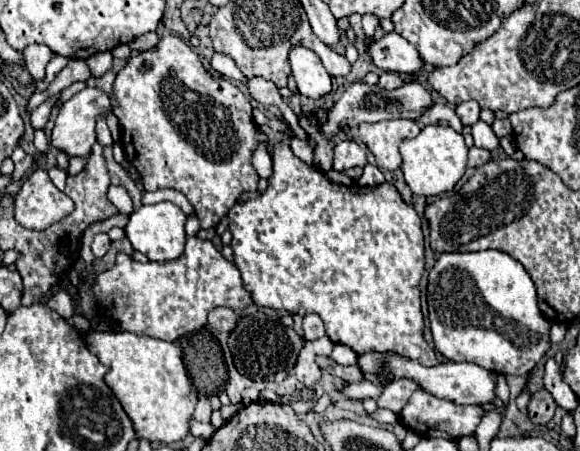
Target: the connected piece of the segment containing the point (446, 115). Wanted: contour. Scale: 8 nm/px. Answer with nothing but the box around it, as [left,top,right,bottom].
[417,104,463,132]

